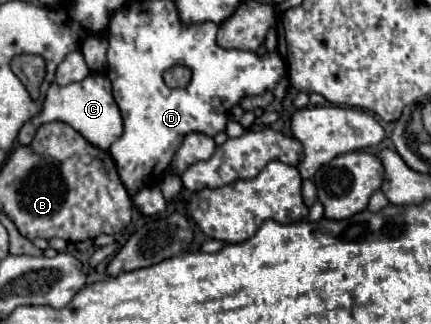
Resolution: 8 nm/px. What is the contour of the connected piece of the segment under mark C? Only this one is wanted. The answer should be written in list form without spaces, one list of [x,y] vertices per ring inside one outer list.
[[[91,73],[87,75],[87,79],[79,81],[79,83],[69,83],[65,87],[59,87],[57,83],[51,83],[43,109],[39,115],[35,115],[33,119],[29,119],[21,131],[19,131],[19,143],[21,145],[29,145],[37,133],[37,129],[43,123],[51,123],[51,121],[63,121],[69,123],[75,131],[79,131],[91,145],[107,151],[111,147],[111,143],[115,139],[119,139],[119,135],[123,133],[123,121],[121,121],[121,113],[119,107],[113,99],[111,93],[111,83],[107,79],[107,75],[103,73]]]

